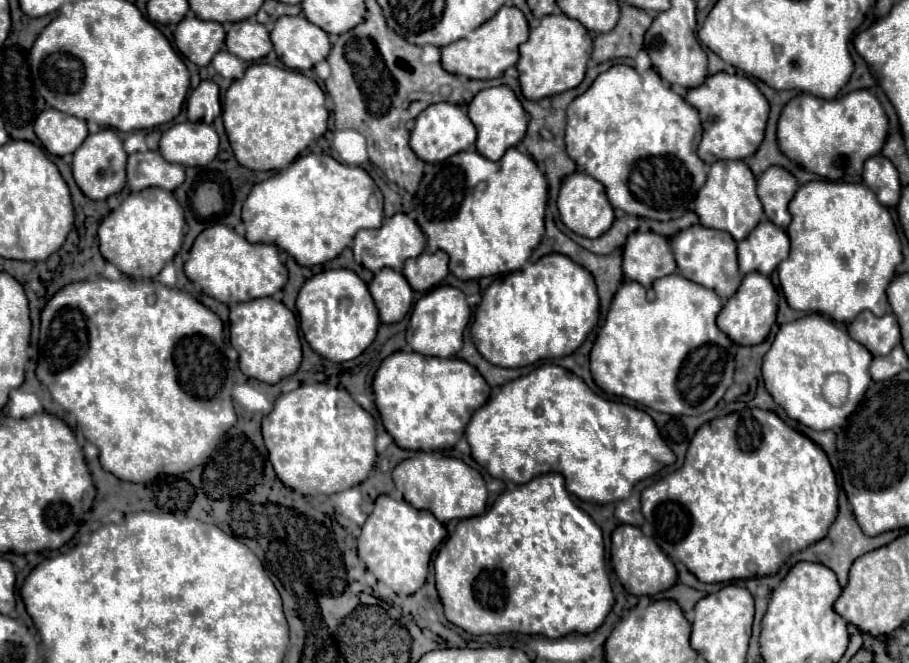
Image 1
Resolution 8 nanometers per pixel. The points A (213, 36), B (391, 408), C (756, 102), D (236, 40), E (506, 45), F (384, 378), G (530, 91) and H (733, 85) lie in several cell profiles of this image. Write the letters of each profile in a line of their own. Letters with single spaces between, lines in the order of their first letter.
A
B F
C H
D
E
G

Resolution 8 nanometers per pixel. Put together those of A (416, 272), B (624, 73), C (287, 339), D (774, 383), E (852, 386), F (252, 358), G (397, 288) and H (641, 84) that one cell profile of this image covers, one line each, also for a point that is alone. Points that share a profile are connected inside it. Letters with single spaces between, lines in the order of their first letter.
A
B H
C F
D E
G

